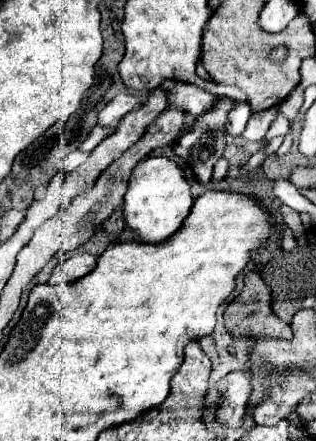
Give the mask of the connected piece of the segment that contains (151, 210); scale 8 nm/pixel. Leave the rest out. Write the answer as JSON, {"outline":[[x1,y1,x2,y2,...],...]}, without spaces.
{"outline":[[146,157,136,165,124,195,124,221,142,243,162,243,178,231,192,207,190,185,180,167,164,157]]}

